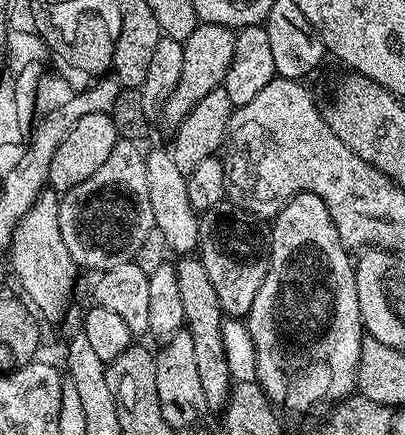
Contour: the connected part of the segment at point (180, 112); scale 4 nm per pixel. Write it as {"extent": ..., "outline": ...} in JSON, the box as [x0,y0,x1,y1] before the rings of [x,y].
{"extent":[161,23,236,131],"outline":[[[208,23],[207,25],[198,24],[196,31],[188,35],[188,39],[182,42],[184,51],[184,63],[180,70],[180,83],[176,83],[176,91],[168,97],[168,103],[164,103],[161,124],[166,124],[170,131],[180,127],[184,119],[188,119],[188,111],[208,95],[208,91],[219,88],[225,82],[226,72],[232,63],[232,51],[236,51],[235,30]]]}

